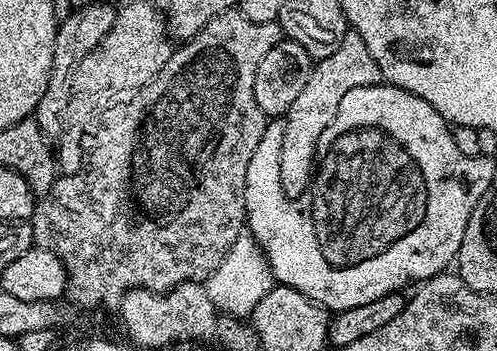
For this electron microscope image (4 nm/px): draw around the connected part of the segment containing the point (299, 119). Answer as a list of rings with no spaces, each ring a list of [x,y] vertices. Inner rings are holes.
[[[347,32],[339,41],[339,47],[329,56],[318,59],[312,65],[311,75],[305,88],[293,100],[282,119],[283,135],[279,149],[279,171],[283,181],[283,189],[294,196],[302,192],[311,180],[315,169],[315,153],[321,140],[321,132],[329,128],[333,116],[337,116],[337,108],[341,108],[341,99],[353,92],[353,88],[369,88],[380,85],[384,81],[381,68],[377,68],[377,60],[365,48],[365,40],[359,34]]]

